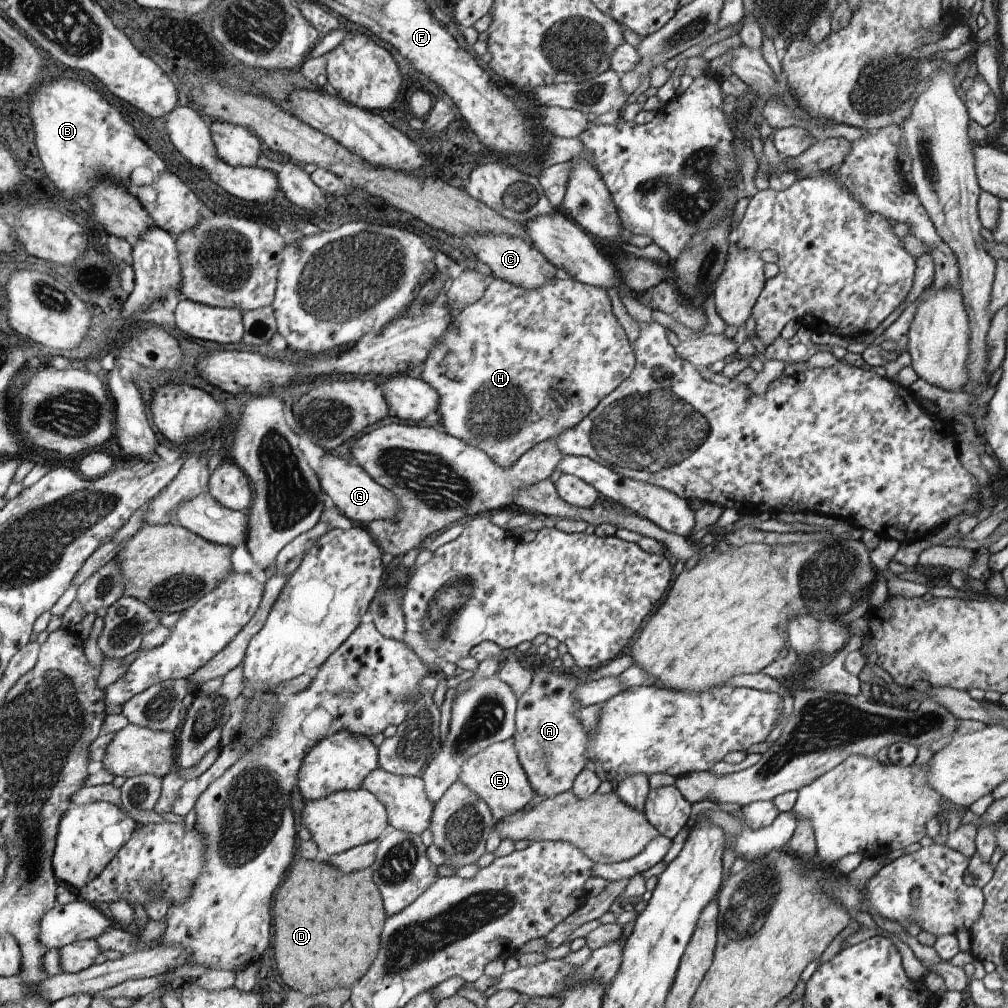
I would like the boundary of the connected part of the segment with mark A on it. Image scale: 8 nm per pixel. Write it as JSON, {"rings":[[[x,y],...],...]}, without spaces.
{"rings":[[[540,669],[533,675],[528,690],[517,699],[516,730],[512,739],[514,739],[522,768],[528,774],[530,784],[538,796],[544,796],[544,798],[570,791],[574,780],[586,769],[586,762],[590,756],[591,736],[581,718],[578,717],[578,711],[582,710],[581,701],[578,700],[577,696],[578,683],[579,679],[571,674]]]}

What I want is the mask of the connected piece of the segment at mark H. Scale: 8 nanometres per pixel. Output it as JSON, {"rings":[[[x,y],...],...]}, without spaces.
{"rings":[[[555,277],[546,286],[538,290],[530,290],[510,284],[508,280],[495,278],[486,294],[482,296],[482,300],[478,300],[476,304],[453,316],[453,323],[445,332],[444,338],[440,340],[440,344],[434,346],[432,354],[425,360],[424,369],[419,378],[425,380],[426,384],[433,385],[440,393],[441,400],[437,413],[441,418],[441,430],[449,433],[450,436],[458,437],[458,440],[465,440],[466,444],[482,449],[482,452],[489,453],[499,465],[502,465],[502,468],[512,468],[525,452],[536,447],[538,443],[555,439],[565,429],[574,428],[580,424],[605,396],[616,391],[633,374],[636,367],[632,344],[614,316],[612,301],[606,289],[582,284],[574,279],[562,280]]]}

